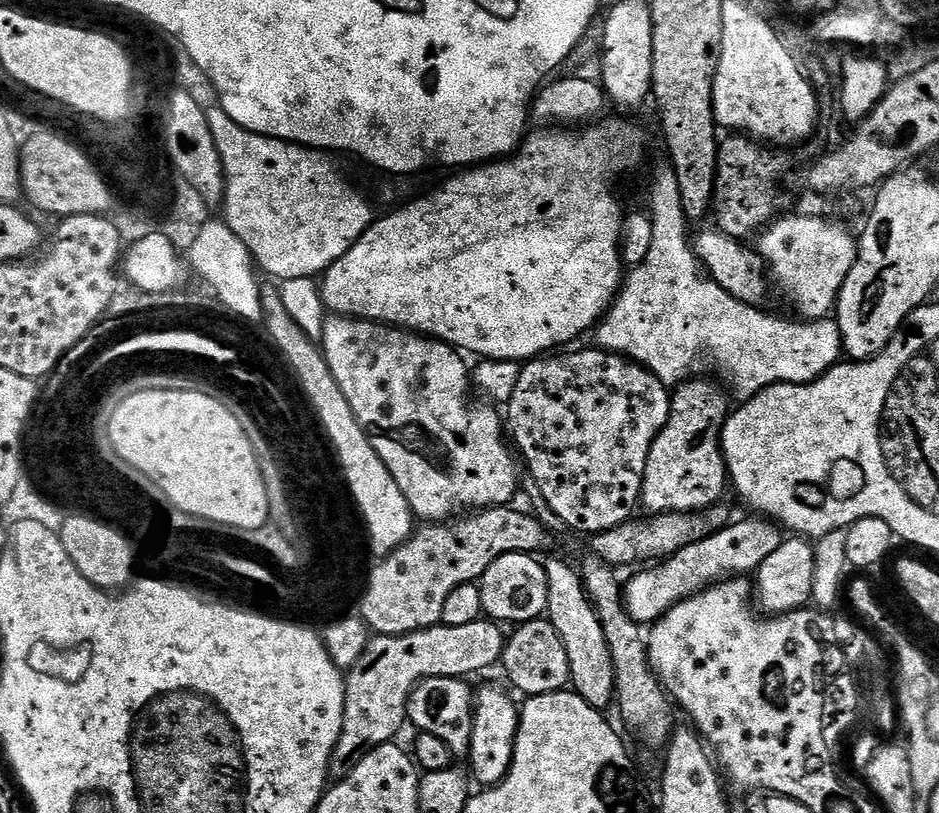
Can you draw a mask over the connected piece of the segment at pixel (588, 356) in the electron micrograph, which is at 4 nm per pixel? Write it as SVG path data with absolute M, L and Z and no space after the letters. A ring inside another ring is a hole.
M599 346L591 347L584 348L581 352L565 351L563 354L552 354L547 358L527 361L520 369L518 386L514 386L514 394L506 405L506 411L508 411L508 416L506 412L507 431L510 433L511 439L512 436L516 439L517 445L515 444L515 447L518 452L518 447L520 447L521 454L528 459L526 468L534 476L534 481L538 482L538 487L542 490L546 502L550 504L550 508L554 510L555 514L562 518L569 530L573 533L575 531L588 532L587 534L605 532L633 519L635 512L632 511L638 508L640 504L640 491L644 481L646 458L650 458L650 446L654 442L654 438L660 433L660 428L666 426L672 405L669 385L662 383L649 368L644 368L636 361L629 360L627 356L618 356L614 352L606 352Z

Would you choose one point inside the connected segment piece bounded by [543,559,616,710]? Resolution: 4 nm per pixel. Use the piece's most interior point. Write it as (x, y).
(570, 611)

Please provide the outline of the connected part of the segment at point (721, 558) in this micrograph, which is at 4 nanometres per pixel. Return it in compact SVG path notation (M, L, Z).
M748 514L745 520L740 520L737 524L736 521L730 522L722 530L702 538L702 542L694 542L690 546L678 550L673 556L667 557L663 562L640 570L645 570L645 572L630 577L628 585L626 582L622 588L624 607L627 608L630 618L635 620L636 623L641 626L651 626L677 601L688 600L692 596L697 596L705 588L725 578L732 578L737 574L755 573L756 569L762 566L762 562L766 562L766 558L770 558L770 554L774 554L774 550L778 550L778 546L782 546L784 539L786 539L786 536L779 524L759 514Z

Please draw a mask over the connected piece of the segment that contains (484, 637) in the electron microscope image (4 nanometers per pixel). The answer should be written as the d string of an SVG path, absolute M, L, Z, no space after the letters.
M487 618L470 622L466 626L450 626L443 622L435 624L433 628L419 628L417 632L407 632L401 636L373 635L368 641L366 650L354 662L354 666L347 669L344 678L346 690L346 706L344 707L344 721L342 734L338 738L338 746L334 746L332 761L328 767L328 775L333 781L346 778L358 762L370 750L383 744L393 743L397 739L400 727L408 720L408 699L412 691L424 680L435 676L455 676L457 678L471 677L471 672L484 672L501 663L506 643L506 632L499 623Z

